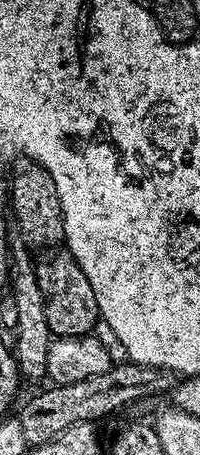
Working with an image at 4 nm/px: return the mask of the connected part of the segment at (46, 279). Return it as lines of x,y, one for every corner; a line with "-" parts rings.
53,248
39,255
35,273
44,297
45,322
49,325
50,334
58,338
89,337
101,317
94,288
90,288
90,280
86,280
86,272
82,272
78,260
74,260
67,248

